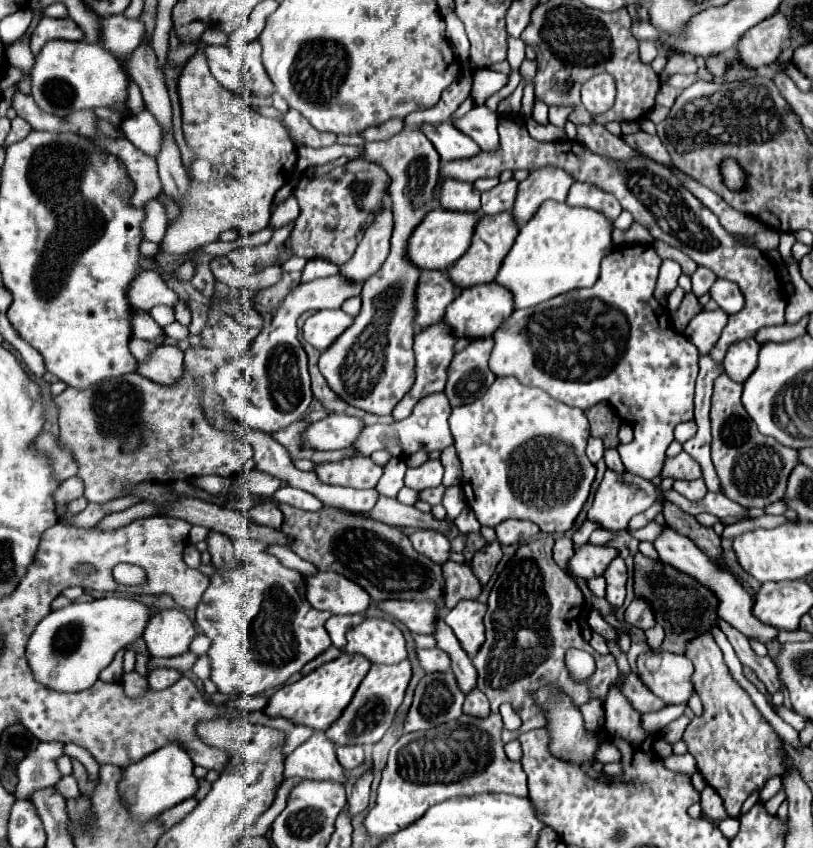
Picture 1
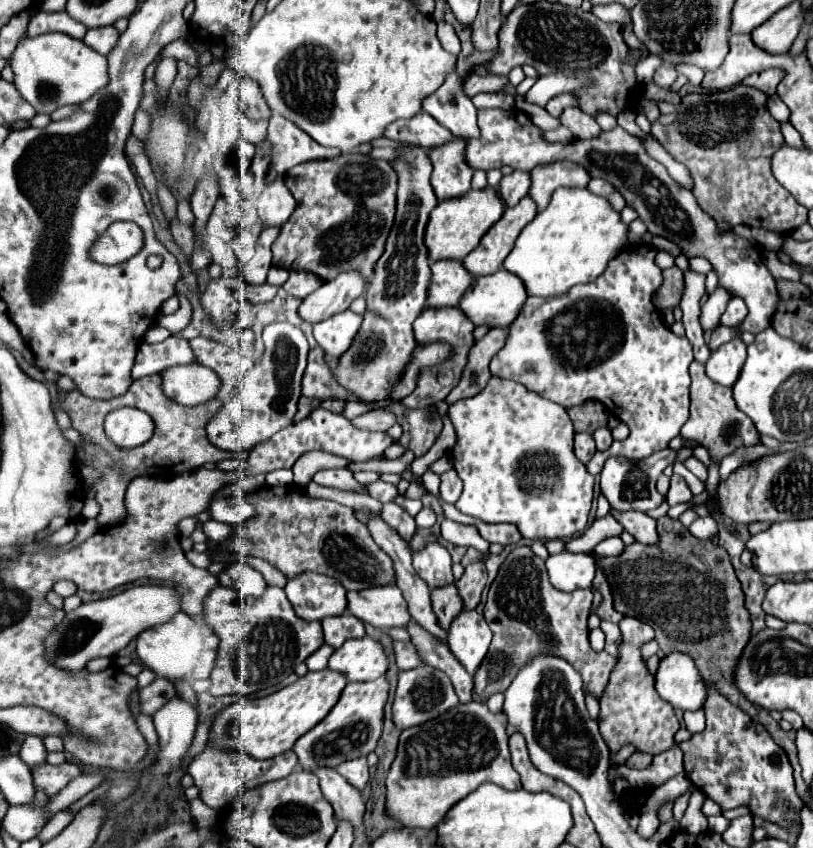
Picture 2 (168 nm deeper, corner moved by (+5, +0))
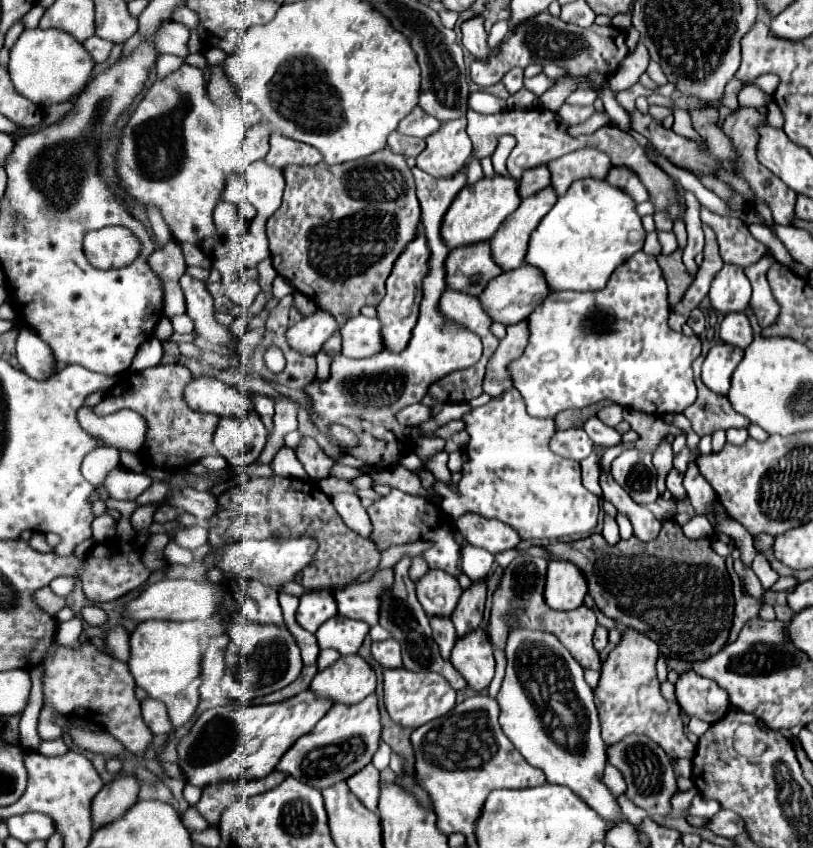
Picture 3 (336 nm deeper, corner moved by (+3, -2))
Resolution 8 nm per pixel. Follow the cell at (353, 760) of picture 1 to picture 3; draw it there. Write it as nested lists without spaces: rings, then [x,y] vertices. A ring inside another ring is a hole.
[[[371,763],[365,769],[361,769],[355,775],[351,775],[345,783],[359,797],[359,801],[367,805],[367,809],[377,811],[377,801],[379,801],[379,771]]]

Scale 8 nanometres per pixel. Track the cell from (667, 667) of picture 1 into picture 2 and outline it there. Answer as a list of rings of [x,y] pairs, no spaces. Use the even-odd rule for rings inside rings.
[[[671,653],[661,659],[655,681],[659,695],[675,709],[697,711],[707,699],[705,681],[689,655]]]

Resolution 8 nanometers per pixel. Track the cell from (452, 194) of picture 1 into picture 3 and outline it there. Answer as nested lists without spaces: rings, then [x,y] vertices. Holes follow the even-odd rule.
[[[465,119],[447,121],[427,141],[427,147],[417,155],[417,167],[431,177],[449,179],[463,171],[471,145],[465,133]]]

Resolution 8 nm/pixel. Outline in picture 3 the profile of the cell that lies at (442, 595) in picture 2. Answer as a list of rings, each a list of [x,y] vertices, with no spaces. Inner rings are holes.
[[[433,615],[433,617],[431,617],[431,629],[433,629],[435,641],[437,641],[439,647],[441,647],[441,655],[443,655],[445,659],[449,659],[449,653],[451,653],[451,649],[453,649],[453,645],[455,645],[455,639],[457,639],[451,617],[441,617],[441,615],[437,617],[437,615]]]

